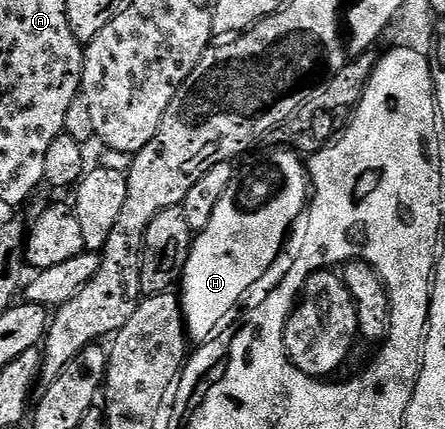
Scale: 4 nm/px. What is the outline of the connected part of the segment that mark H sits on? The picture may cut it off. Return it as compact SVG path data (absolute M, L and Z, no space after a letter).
M290 180L290 184L282 184L278 200L274 200L274 204L266 208L266 212L258 212L258 216L242 216L237 195L228 194L220 198L216 211L212 213L212 222L208 222L205 230L195 235L194 244L190 247L190 257L180 281L182 317L186 319L186 335L191 341L205 342L223 327L222 322L230 312L233 313L237 309L242 292L249 288L258 276L261 276L262 270L273 259L286 224L294 219L299 205L306 202L307 200L302 196L302 184L298 184L298 180Z

